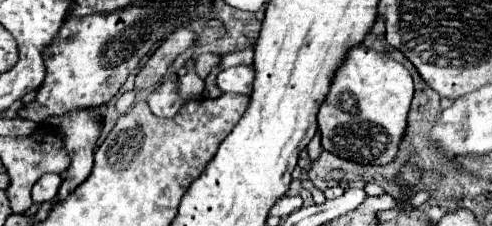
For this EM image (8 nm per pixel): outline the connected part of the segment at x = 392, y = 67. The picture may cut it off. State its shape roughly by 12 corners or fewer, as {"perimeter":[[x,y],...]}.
{"perimeter":[[353,47],[317,121],[323,147],[389,165],[411,73]]}

